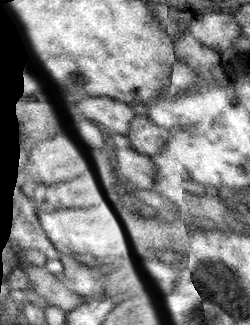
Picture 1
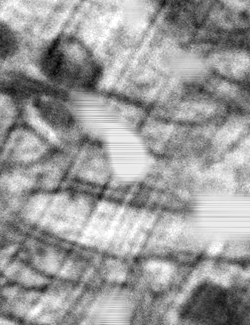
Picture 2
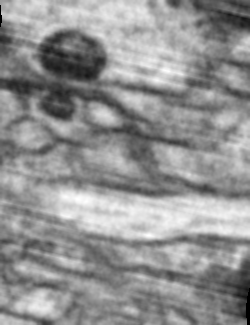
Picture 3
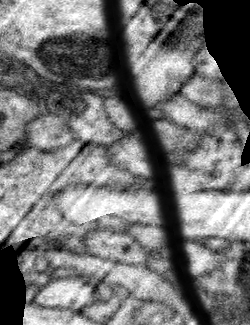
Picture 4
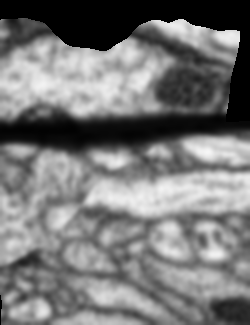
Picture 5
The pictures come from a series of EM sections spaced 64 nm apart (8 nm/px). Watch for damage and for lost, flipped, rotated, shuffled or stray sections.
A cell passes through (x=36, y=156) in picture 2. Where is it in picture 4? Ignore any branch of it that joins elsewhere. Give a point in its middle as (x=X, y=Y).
(x=49, y=133)

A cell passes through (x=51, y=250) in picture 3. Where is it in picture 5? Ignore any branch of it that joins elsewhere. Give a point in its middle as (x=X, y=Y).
(x=80, y=258)

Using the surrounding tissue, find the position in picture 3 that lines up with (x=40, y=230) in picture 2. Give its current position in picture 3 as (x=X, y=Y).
(x=47, y=220)

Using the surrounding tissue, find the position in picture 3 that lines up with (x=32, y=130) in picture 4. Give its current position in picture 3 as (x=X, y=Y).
(x=21, y=130)

